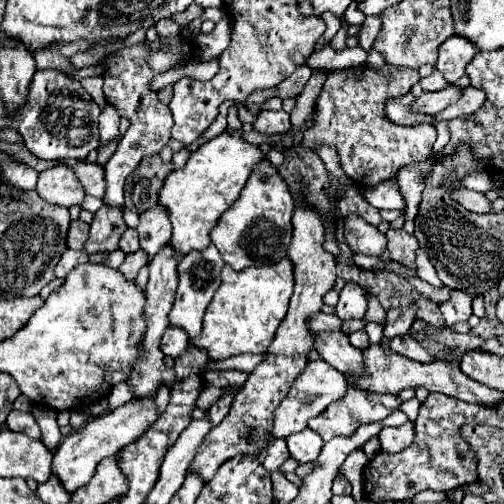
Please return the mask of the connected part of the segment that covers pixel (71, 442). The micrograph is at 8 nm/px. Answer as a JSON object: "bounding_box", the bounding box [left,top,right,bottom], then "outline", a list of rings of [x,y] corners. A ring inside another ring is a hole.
{"bounding_box":[52,386,170,492],"outline":[[[160,386],[154,398],[142,398],[136,402],[128,402],[128,404],[116,408],[114,412],[88,422],[82,430],[72,432],[70,436],[66,436],[62,440],[60,448],[54,454],[52,474],[60,480],[60,484],[66,488],[66,492],[74,492],[76,488],[84,486],[94,476],[96,466],[104,458],[114,456],[120,448],[134,442],[158,418],[158,412],[162,412],[168,406],[168,400],[170,400],[168,390],[164,386]]]}

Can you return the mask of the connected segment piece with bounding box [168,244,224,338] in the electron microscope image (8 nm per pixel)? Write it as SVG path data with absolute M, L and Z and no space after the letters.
M210 244L202 252L190 252L178 262L180 282L178 282L178 290L176 290L176 302L172 306L172 312L170 312L168 320L170 320L170 324L174 324L178 328L184 328L190 338L198 336L198 332L202 330L202 316L204 316L214 292L220 286L222 268L224 268L224 260L222 260L222 256L220 256L220 252L216 250L214 244Z

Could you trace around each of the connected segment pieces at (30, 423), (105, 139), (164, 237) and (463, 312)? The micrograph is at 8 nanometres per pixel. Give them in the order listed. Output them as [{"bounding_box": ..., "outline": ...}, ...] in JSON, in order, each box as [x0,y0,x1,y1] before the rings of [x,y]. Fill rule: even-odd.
[{"bounding_box":[6,410,38,438],"outline":[[[12,410],[6,418],[6,428],[12,432],[24,432],[32,438],[38,438],[38,424],[30,412],[20,412]]]},{"bounding_box":[100,100,120,144],"outline":[[[106,100],[106,108],[100,114],[100,140],[104,144],[108,144],[110,140],[114,140],[120,132],[118,132],[118,124],[120,124],[120,114],[118,110]]]},{"bounding_box":[136,206,170,262],"outline":[[[154,206],[140,214],[140,224],[136,226],[140,248],[146,252],[148,262],[170,242],[170,220],[166,220],[166,212]]]},{"bounding_box":[440,292,472,328],"outline":[[[452,292],[452,298],[444,304],[440,304],[440,312],[444,316],[444,328],[452,328],[454,324],[470,318],[472,298],[462,296],[460,292]]]}]

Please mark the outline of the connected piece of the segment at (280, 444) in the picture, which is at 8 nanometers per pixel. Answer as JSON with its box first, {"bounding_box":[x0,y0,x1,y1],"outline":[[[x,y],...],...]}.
{"bounding_box":[264,440,290,472],"outline":[[[272,440],[268,450],[266,450],[266,460],[264,460],[264,466],[268,472],[274,472],[280,468],[282,462],[286,462],[290,458],[288,454],[288,448],[286,448],[286,440]]]}

